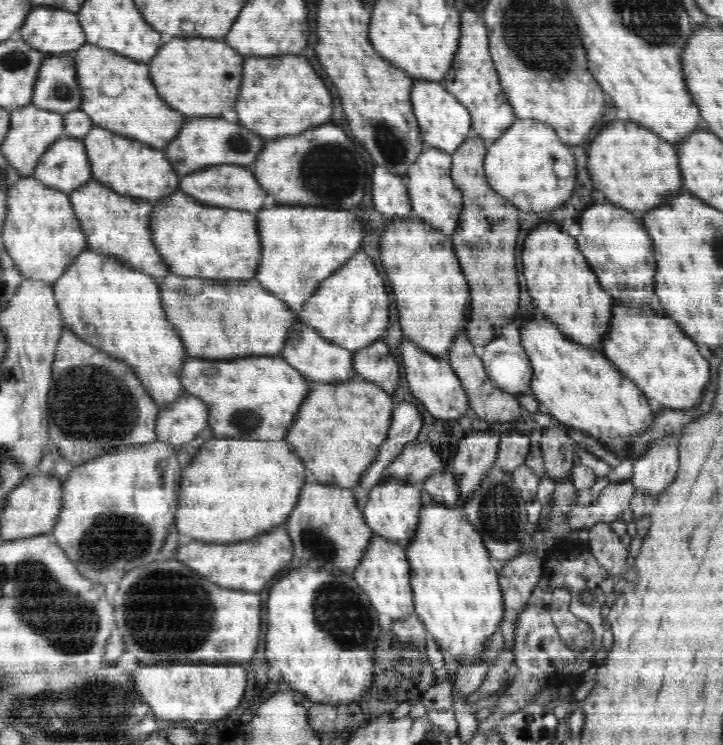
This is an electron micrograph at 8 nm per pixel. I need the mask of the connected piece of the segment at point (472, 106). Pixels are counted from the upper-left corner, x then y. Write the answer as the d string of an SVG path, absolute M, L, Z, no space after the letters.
M474 10L462 12L460 52L452 60L446 80L442 80L441 83L471 112L470 134L488 143L499 139L517 119L499 80L499 72L495 69L488 48L488 27L484 24L483 15L476 14Z

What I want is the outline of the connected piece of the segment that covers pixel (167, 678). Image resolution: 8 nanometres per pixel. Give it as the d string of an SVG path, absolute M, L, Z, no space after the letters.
M238 663L234 664L158 664L142 666L135 671L135 688L140 688L139 697L151 705L157 720L194 721L200 728L202 720L208 724L227 716L232 708L240 704L246 692L246 670Z

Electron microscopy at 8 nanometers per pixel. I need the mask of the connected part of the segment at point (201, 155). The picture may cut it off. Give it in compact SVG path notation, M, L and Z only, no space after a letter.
M222 117L194 118L194 122L183 124L182 130L176 138L168 143L164 152L168 160L174 165L179 178L188 176L188 173L217 164L252 164L259 158L264 146L263 137L255 132L246 130L240 123L228 122Z

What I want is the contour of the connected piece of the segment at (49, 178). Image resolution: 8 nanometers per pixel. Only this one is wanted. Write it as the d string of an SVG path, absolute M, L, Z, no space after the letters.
M63 136L40 157L32 175L52 189L70 193L93 180L84 141Z

